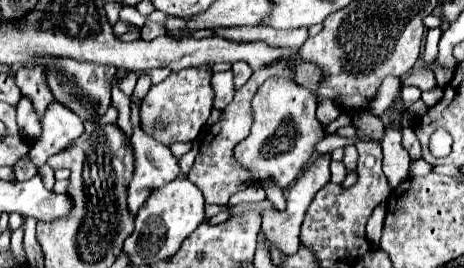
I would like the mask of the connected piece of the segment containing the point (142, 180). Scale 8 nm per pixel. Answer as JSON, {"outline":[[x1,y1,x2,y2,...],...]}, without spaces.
{"outline":[[134,102,131,103,133,124,131,142,137,144,137,152,141,152,137,158,139,170,135,170,133,174,133,180,129,184,129,198,127,198,129,210,133,214,149,198,153,190,175,180,181,174,179,160,171,154,171,150,141,130,139,111,140,106]]}

